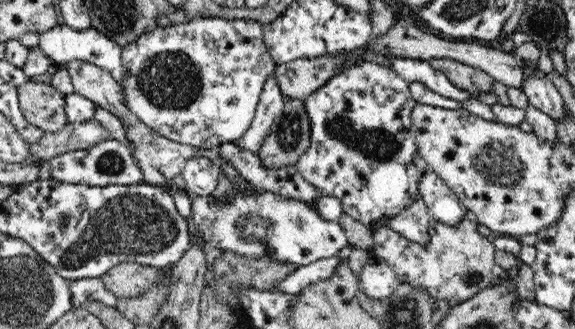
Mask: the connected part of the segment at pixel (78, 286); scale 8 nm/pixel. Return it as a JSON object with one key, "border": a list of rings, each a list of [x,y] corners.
{"border":[[[86,277],[69,282],[74,308],[84,306],[88,299],[97,299],[112,308],[117,305],[118,298],[109,289],[106,289],[101,277]]]}

